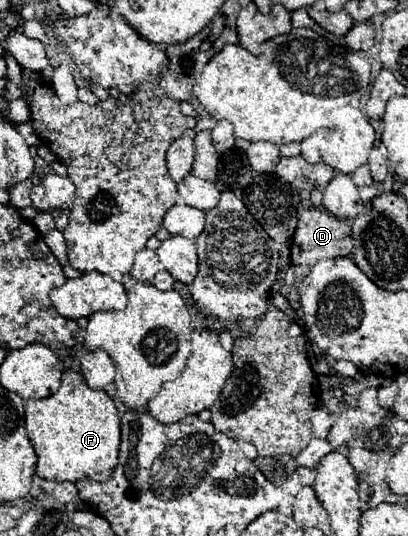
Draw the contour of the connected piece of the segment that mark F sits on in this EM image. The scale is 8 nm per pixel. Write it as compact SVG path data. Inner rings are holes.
M65 371L59 391L45 399L25 403L29 439L39 457L35 473L53 481L77 481L83 477L109 481L119 453L119 417L115 401L103 389L91 389L83 375Z

